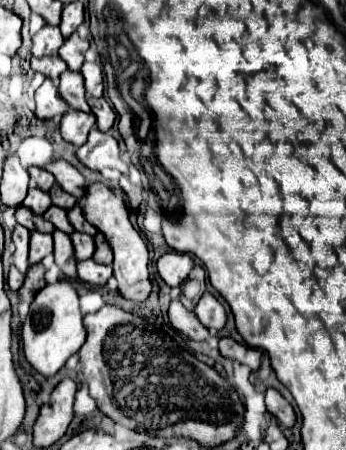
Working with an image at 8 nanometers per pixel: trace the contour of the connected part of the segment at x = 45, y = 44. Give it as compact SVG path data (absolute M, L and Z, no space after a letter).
M45 25L43 29L39 29L35 35L33 35L33 55L35 57L43 57L43 55L51 55L51 53L57 53L59 47L63 45L63 35L57 27L53 25Z

